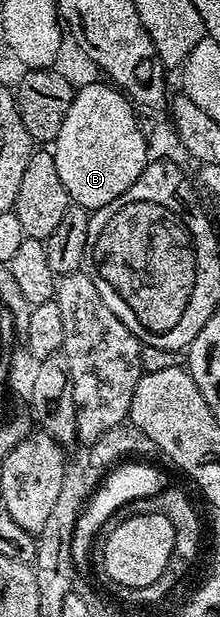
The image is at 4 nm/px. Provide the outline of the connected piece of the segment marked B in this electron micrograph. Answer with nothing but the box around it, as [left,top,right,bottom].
[54,82,150,212]

